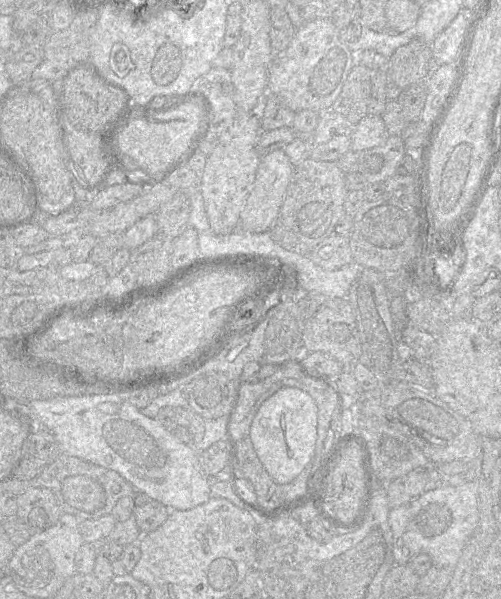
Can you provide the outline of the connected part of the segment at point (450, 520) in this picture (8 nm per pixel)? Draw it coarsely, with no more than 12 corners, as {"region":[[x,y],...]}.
{"region":[[478,483],[390,509],[395,565],[452,569],[479,524]]}

